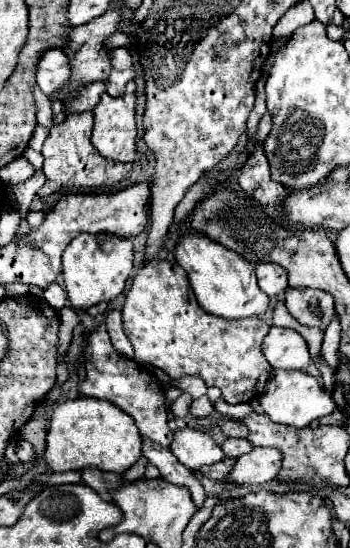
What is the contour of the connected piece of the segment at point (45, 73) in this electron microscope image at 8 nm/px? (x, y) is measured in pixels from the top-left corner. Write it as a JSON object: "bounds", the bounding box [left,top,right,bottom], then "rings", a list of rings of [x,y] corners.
{"bounds":[36,47,70,97],"rings":[[[54,47],[42,51],[38,59],[38,71],[36,71],[36,83],[40,89],[50,97],[50,93],[56,93],[66,85],[70,79],[70,63],[66,61],[66,55]]]}

